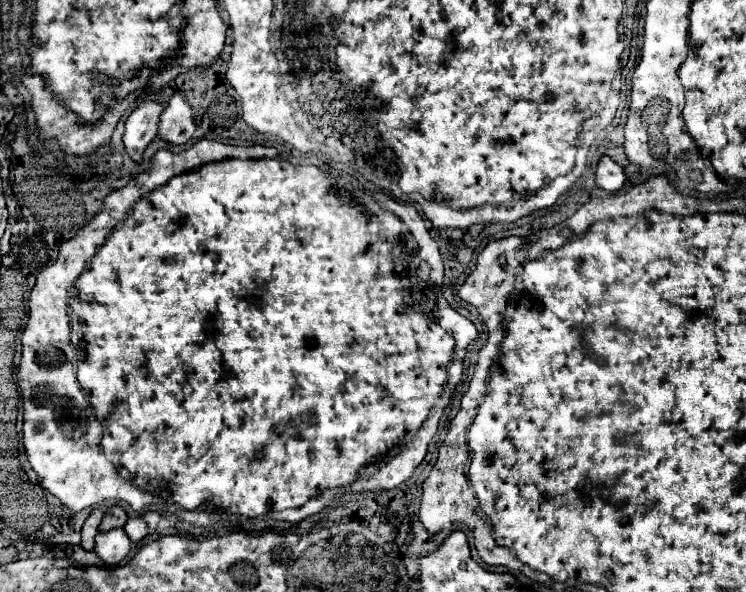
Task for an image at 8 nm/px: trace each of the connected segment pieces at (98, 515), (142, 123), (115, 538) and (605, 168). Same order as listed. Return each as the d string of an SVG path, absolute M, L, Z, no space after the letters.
M94 509L94 511L90 513L90 517L86 519L84 527L82 527L82 547L84 547L86 551L92 551L92 549L94 549L94 537L96 537L96 533L98 533L98 525L100 525L100 519L102 519L102 517L104 517L104 511Z
M140 101L140 105L126 119L124 147L134 161L142 159L146 145L158 135L158 123L164 107L166 103Z
M112 529L108 533L98 533L96 537L96 555L106 563L106 567L120 565L132 551L132 541L124 529Z
M602 157L600 163L598 163L594 181L600 189L604 189L608 193L616 193L616 191L622 189L626 177L624 177L624 171L618 163L614 163L610 157Z

